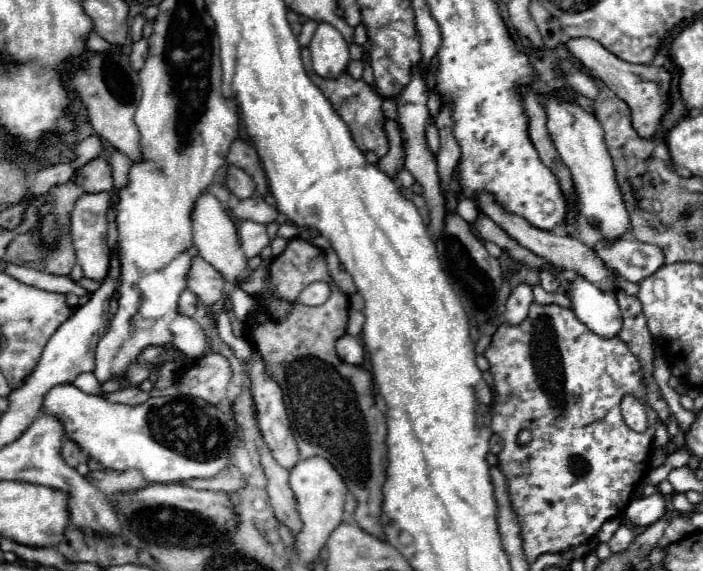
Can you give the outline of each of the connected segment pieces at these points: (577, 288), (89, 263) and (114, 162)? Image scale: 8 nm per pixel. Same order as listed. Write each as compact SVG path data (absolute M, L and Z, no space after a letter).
M574 275L564 293L572 301L574 315L590 331L602 337L618 335L622 327L622 315L614 291L604 291L588 279L584 279L582 275Z
M108 191L100 193L84 193L76 199L72 209L72 223L70 223L70 237L76 249L76 263L84 269L84 277L90 279L104 279L108 273L110 257L106 245L106 229L108 229L108 209L112 205L112 195Z
M114 151L112 153L112 159L110 159L110 165L112 165L112 177L114 177L114 187L120 189L126 185L126 175L128 175L128 167L132 165L132 161L120 153L120 151Z

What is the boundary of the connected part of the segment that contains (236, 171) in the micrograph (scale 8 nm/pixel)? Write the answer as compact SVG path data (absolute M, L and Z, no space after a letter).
M226 165L226 177L224 177L224 185L238 197L238 199L246 199L254 195L254 181L252 177L242 171L240 167L234 165Z

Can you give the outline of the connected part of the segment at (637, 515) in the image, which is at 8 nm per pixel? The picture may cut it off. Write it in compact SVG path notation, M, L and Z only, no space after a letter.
M656 491L646 499L632 499L624 515L634 527L648 527L664 515L664 497Z

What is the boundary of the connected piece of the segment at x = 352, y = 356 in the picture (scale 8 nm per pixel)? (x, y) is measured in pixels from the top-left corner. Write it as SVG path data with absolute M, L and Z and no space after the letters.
M342 335L338 341L336 341L336 351L340 355L340 359L344 363L350 363L350 365L360 365L364 361L364 345L358 337L352 337L352 335Z

